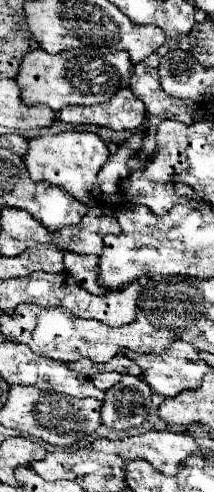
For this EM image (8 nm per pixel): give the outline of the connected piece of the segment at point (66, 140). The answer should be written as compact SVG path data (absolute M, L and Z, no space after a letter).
M66 131L58 135L44 135L32 139L28 153L24 157L24 165L32 181L48 181L52 185L60 185L68 193L72 193L78 201L86 203L88 207L96 207L102 197L102 191L98 189L96 183L96 175L108 159L110 159L110 151L96 133Z

